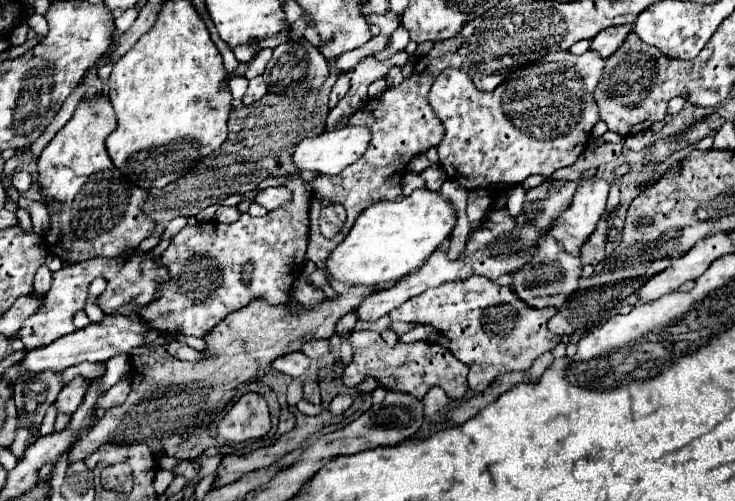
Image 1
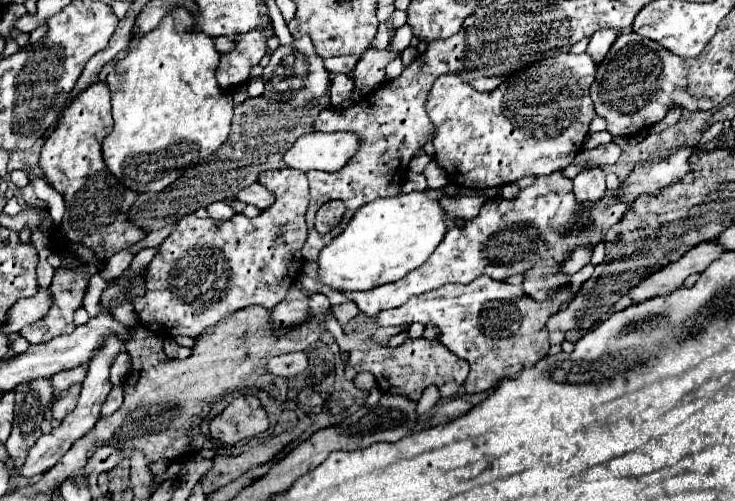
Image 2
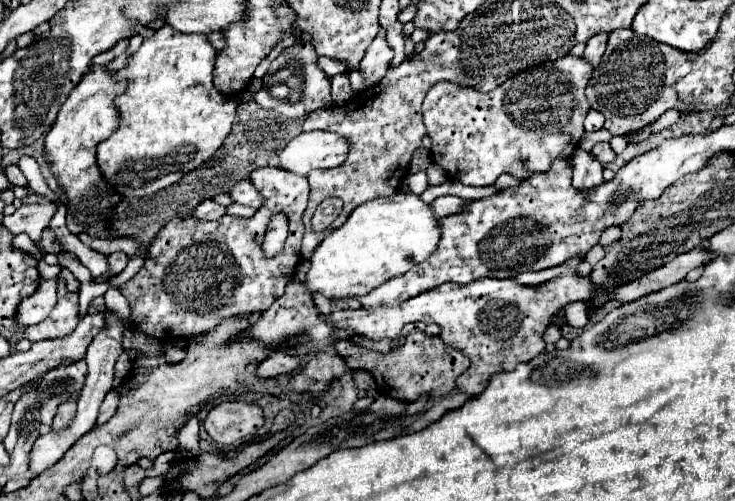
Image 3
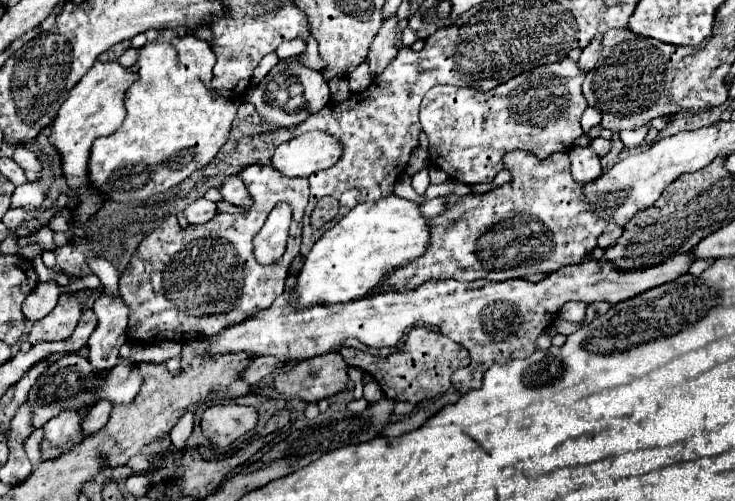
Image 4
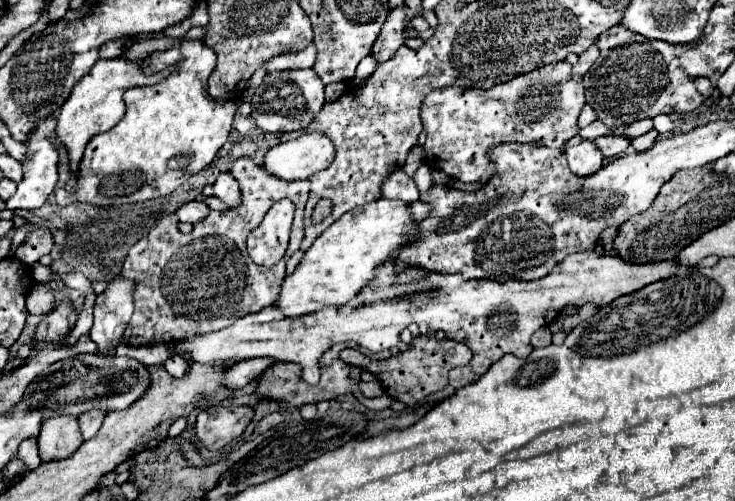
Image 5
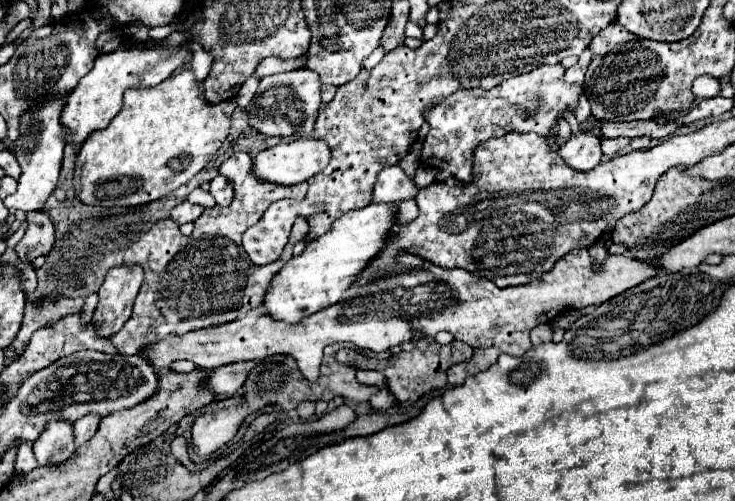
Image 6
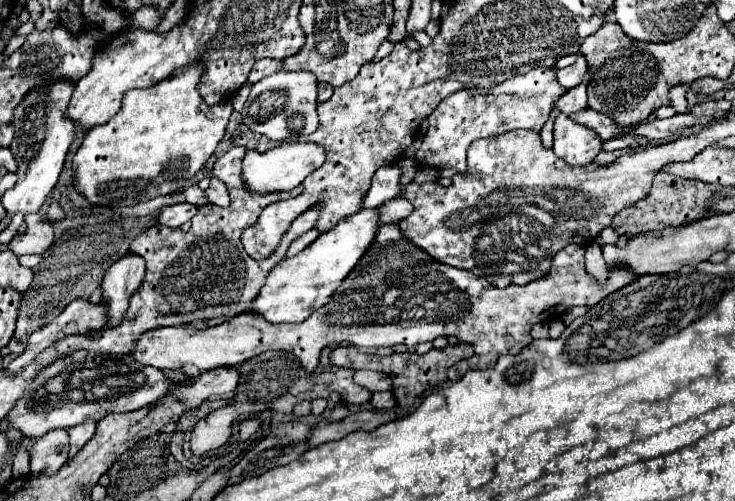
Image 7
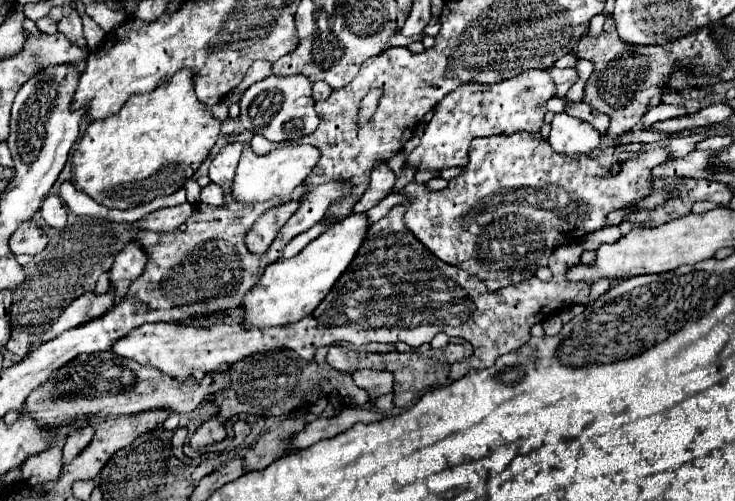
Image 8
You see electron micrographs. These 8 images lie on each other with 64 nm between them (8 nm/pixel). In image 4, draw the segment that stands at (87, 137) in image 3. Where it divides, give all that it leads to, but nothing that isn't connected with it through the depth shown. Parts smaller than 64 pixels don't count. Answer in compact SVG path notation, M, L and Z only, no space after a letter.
M96 62L92 70L84 74L84 78L70 90L68 100L58 110L58 116L54 120L50 142L58 148L62 154L62 168L64 178L70 188L78 190L78 204L82 204L82 210L72 212L72 224L84 224L84 220L98 210L102 204L102 198L98 192L94 192L88 184L86 176L86 164L88 164L88 152L96 138L108 136L120 128L126 116L126 108L122 104L124 92L138 80L138 74L132 70L120 66L118 62Z

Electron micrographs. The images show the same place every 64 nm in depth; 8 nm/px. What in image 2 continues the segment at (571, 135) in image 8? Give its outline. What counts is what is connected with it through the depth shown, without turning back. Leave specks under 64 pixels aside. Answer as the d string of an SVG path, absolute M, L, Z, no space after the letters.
M588 166L574 178L574 194L578 202L596 202L604 196L606 182L604 182L604 170L600 166Z

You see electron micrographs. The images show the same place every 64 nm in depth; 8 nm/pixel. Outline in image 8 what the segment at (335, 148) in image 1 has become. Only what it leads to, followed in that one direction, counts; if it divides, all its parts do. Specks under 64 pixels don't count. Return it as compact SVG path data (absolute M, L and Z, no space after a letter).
M246 144L236 176L230 186L230 194L238 204L256 204L272 198L286 198L294 192L294 188L298 188L304 182L304 178L310 174L310 168L316 166L320 158L318 154L320 152L316 146L292 146L272 150L270 154L264 156L256 156Z

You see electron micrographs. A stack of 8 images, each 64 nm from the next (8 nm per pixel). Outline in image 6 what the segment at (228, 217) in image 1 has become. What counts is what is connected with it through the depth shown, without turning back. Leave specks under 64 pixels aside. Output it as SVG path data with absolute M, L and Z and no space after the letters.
M182 202L182 204L178 204L176 208L170 210L170 218L172 218L176 224L194 222L194 220L200 216L202 210L204 210L202 206L196 206L196 204L190 204L190 202Z

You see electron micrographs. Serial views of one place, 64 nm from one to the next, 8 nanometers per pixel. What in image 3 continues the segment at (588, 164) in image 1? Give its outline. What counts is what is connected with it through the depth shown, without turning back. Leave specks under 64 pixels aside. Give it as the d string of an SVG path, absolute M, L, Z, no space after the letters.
M606 142L596 144L596 146L592 148L592 154L594 154L596 160L600 160L602 164L608 164L608 162L614 160L614 152L610 150L610 144L606 144Z

